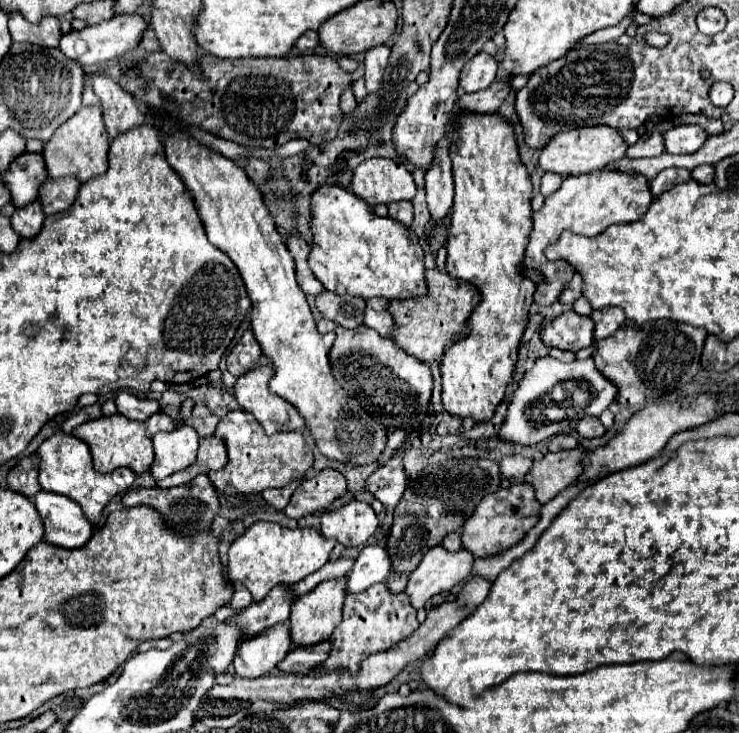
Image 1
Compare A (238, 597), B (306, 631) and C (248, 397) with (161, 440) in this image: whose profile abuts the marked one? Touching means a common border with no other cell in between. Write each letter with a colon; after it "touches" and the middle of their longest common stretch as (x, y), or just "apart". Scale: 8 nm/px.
A: apart
B: apart
C: apart

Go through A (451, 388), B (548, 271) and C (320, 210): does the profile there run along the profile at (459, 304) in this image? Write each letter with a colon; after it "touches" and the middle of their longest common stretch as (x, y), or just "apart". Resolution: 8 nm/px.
A: touches (468, 316)
B: apart
C: touches (418, 296)

